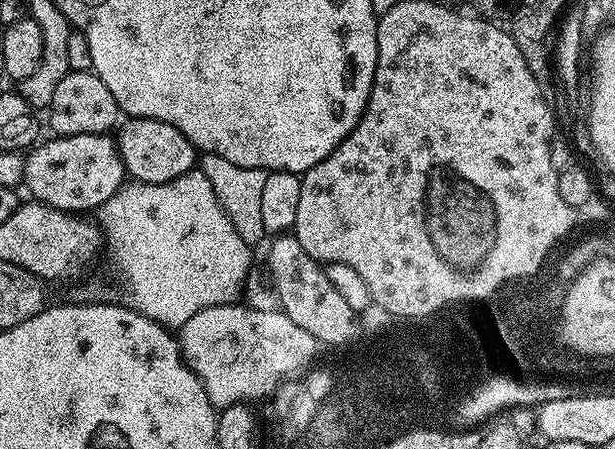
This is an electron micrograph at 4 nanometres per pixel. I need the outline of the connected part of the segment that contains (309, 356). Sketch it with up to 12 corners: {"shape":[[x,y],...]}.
{"shape":[[225,303],[176,331],[215,409],[273,396],[318,339]]}

